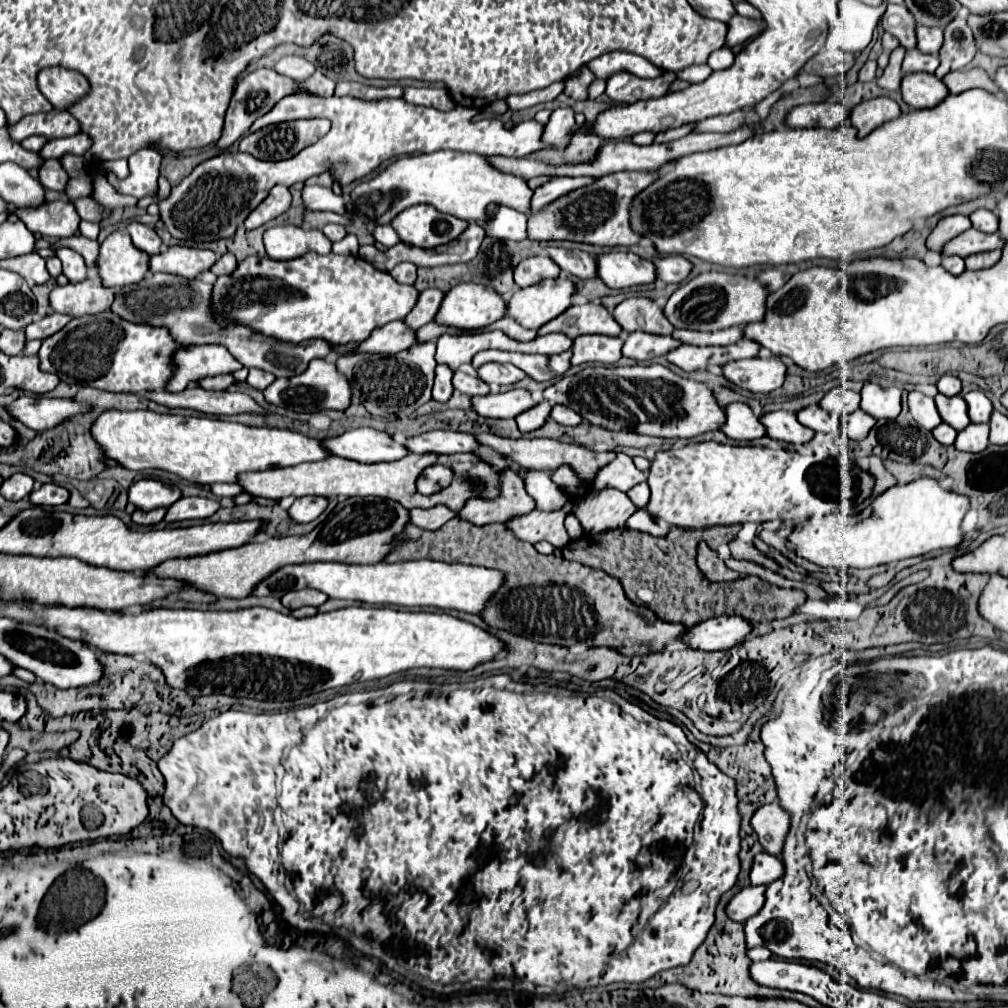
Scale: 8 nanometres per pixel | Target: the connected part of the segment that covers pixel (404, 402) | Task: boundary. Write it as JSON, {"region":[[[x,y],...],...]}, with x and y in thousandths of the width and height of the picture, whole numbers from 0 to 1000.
{"region":[[[431,339],[411,341],[395,351],[347,351],[333,357],[333,365],[343,373],[349,387],[349,397],[357,399],[365,411],[373,415],[389,415],[393,411],[409,411],[419,401],[429,397],[431,381]]]}

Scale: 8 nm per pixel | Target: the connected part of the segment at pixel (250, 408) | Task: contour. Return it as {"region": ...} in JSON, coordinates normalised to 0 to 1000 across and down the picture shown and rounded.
{"region":[[[185,385],[181,389],[167,389],[167,387],[145,387],[141,391],[143,395],[167,403],[167,405],[190,405],[196,409],[204,409],[204,411],[236,411],[236,409],[260,409],[264,411],[264,407],[260,407],[248,393],[240,391],[240,389],[208,389],[208,387],[200,387],[200,385]]]}

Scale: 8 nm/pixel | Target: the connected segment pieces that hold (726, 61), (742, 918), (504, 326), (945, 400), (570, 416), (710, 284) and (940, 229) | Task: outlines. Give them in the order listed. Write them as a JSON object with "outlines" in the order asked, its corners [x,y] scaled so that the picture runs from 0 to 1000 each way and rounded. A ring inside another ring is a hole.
{"outlines":[[[[718,46],[716,50],[710,50],[702,58],[702,63],[706,69],[718,69],[718,67],[726,65],[726,62],[728,62],[728,52],[722,46]]],[[[742,879],[736,881],[720,899],[720,907],[730,913],[730,915],[740,915],[742,911],[746,911],[748,907],[754,905],[756,897],[758,897],[758,885],[760,879]]],[[[500,313],[498,317],[492,317],[488,323],[484,323],[484,327],[498,327],[502,333],[506,333],[506,331],[528,331],[526,327],[522,327],[522,325],[518,325],[518,323],[514,323],[508,315],[504,315],[504,313]]],[[[929,391],[929,405],[935,413],[935,417],[942,423],[946,423],[946,427],[956,427],[962,421],[960,409],[958,409],[958,399],[956,395],[950,393],[937,393],[937,391]]],[[[550,403],[546,413],[548,413],[554,421],[560,421],[560,423],[573,423],[573,421],[577,419],[577,415],[575,415],[569,407],[565,407],[565,405],[562,405],[562,403]]],[[[700,270],[675,284],[663,296],[659,312],[661,315],[665,315],[669,325],[702,327],[702,329],[724,325],[724,323],[738,325],[744,319],[756,317],[760,292],[762,292],[760,286],[750,276],[740,276],[732,272],[720,272],[720,270]]],[[[938,214],[938,216],[935,216],[935,218],[931,220],[931,224],[925,228],[925,232],[921,234],[919,244],[921,244],[925,250],[935,252],[937,244],[938,244],[944,236],[948,236],[950,232],[958,230],[962,224],[964,224],[964,220],[962,220],[960,214]]]]}

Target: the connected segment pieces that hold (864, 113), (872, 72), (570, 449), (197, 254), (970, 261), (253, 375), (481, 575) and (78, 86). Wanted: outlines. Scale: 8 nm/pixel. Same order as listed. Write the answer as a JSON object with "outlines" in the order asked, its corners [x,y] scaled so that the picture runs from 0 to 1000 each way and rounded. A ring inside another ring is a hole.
{"outlines":[[[[867,97],[867,99],[851,103],[843,113],[843,121],[845,121],[845,125],[849,125],[851,137],[857,137],[865,129],[875,125],[877,121],[887,119],[891,115],[893,115],[893,105],[887,99]]],[[[861,60],[851,73],[851,79],[853,81],[865,81],[869,77],[869,69],[871,69],[871,63],[867,60]]],[[[472,431],[476,440],[490,444],[496,450],[502,450],[502,454],[506,454],[508,458],[522,462],[522,464],[534,464],[534,466],[544,466],[546,470],[550,468],[550,462],[558,462],[558,460],[565,460],[569,462],[569,466],[573,466],[573,470],[577,470],[579,474],[585,474],[585,470],[589,470],[589,466],[593,466],[593,462],[599,462],[601,458],[609,456],[611,448],[589,448],[583,446],[581,442],[573,442],[573,440],[560,440],[554,437],[546,437],[546,435],[498,435],[492,431]]],[[[169,244],[165,250],[149,254],[149,270],[177,272],[181,276],[192,278],[198,270],[208,268],[212,260],[214,260],[214,252],[210,248]]],[[[984,248],[978,252],[966,252],[958,256],[958,268],[976,268],[986,264],[994,256],[994,248]]],[[[250,365],[250,367],[246,369],[246,375],[244,375],[244,379],[246,379],[250,385],[256,385],[256,387],[262,387],[270,377],[272,377],[272,371],[262,369],[262,367],[256,367],[256,365]]],[[[407,556],[407,558],[375,558],[369,562],[359,560],[335,560],[335,558],[315,558],[315,560],[294,560],[282,562],[262,577],[254,581],[252,591],[274,591],[280,593],[284,587],[313,583],[325,593],[353,595],[369,601],[405,601],[405,603],[448,603],[466,609],[478,609],[488,595],[488,591],[498,583],[502,571],[492,563],[462,562],[462,560],[442,560],[433,556]]],[[[44,67],[38,73],[38,87],[54,109],[65,109],[89,91],[89,81],[77,69]]]]}

